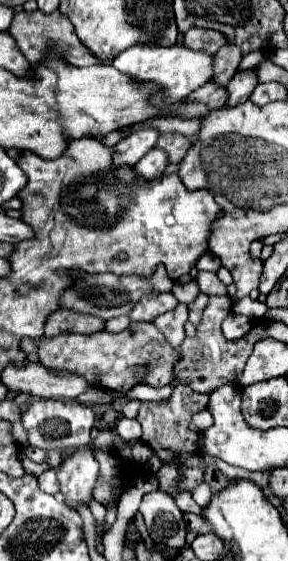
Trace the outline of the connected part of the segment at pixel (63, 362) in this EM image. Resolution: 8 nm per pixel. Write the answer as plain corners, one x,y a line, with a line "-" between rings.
133,322
129,328
117,334
109,332
95,332
89,336
83,334
63,334
53,338
39,338
37,356
45,368
51,370
67,370
85,378
95,388
107,388
117,392
127,392
133,388
135,378
133,372
137,366
149,366
143,384
149,386
165,386
173,380
173,364
179,360
179,350
173,350
163,334
155,328
155,324

